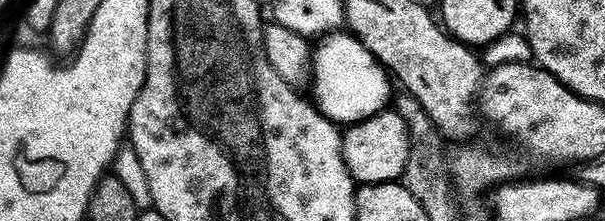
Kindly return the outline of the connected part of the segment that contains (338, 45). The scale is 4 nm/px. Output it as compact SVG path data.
M338 29L318 43L312 52L311 99L321 114L338 125L348 125L378 115L390 106L391 76L356 35Z

